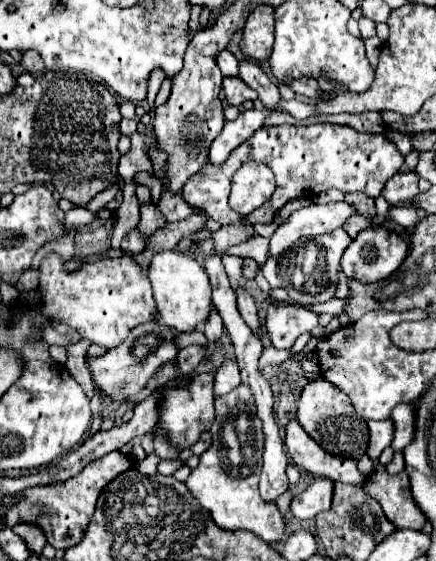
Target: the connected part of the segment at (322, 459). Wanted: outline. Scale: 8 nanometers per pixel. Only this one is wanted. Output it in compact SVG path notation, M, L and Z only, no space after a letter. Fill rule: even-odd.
M291 420L285 426L285 446L291 462L295 462L295 466L299 466L305 472L311 472L319 478L351 482L351 484L365 482L365 478L359 474L355 466L355 460L327 454L319 444L311 440L311 436L305 434L305 430L299 426L297 420Z

